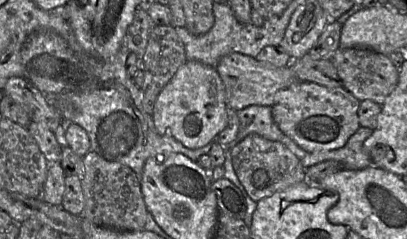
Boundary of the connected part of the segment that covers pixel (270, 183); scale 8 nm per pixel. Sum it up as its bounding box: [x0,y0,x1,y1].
[228,134,305,202]

